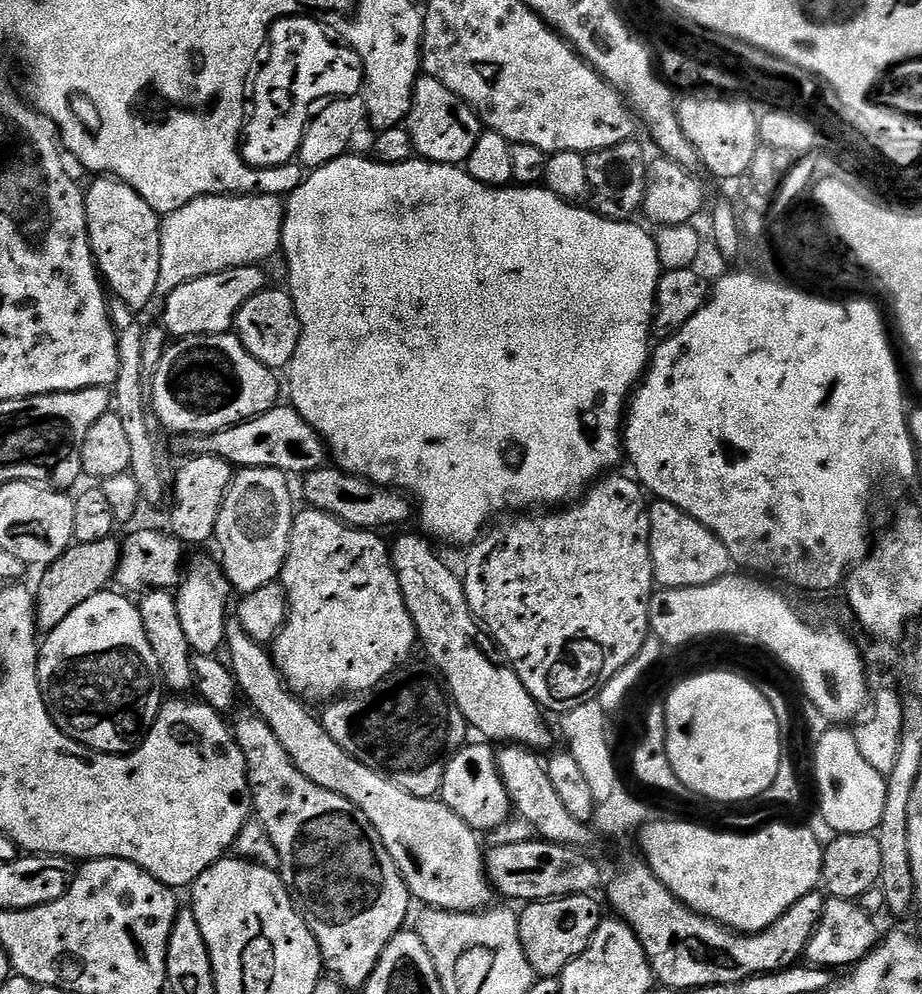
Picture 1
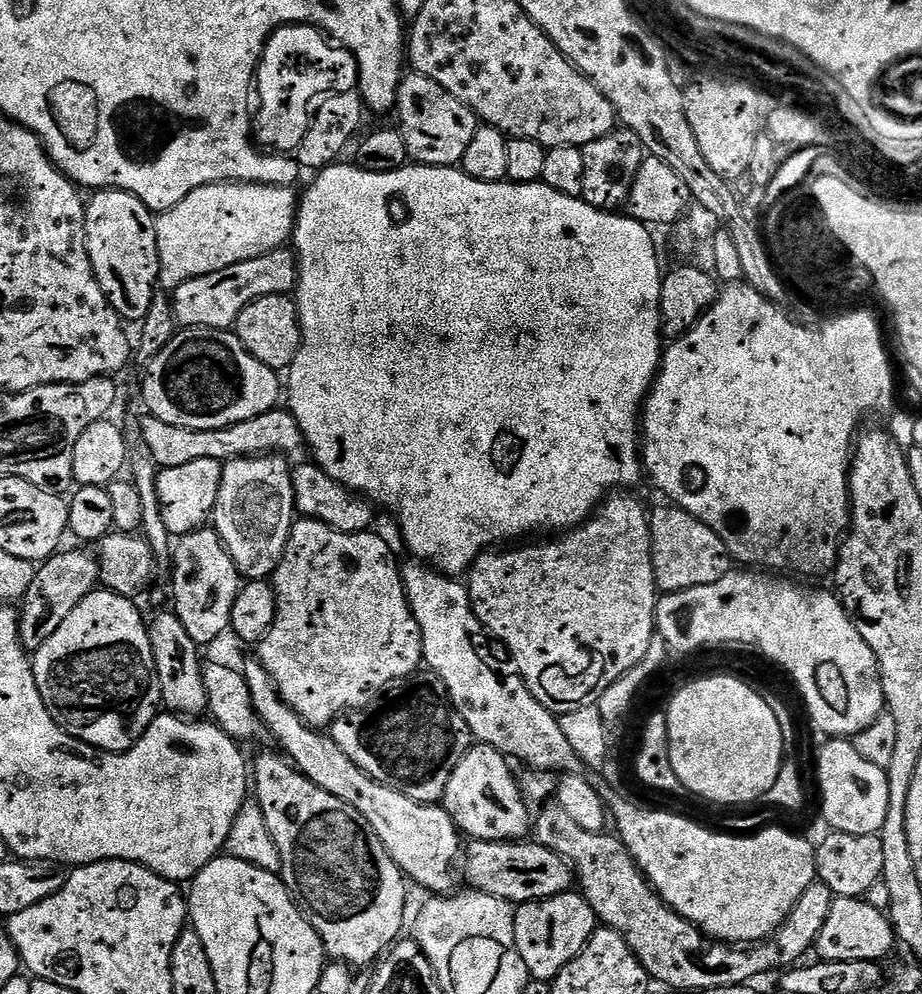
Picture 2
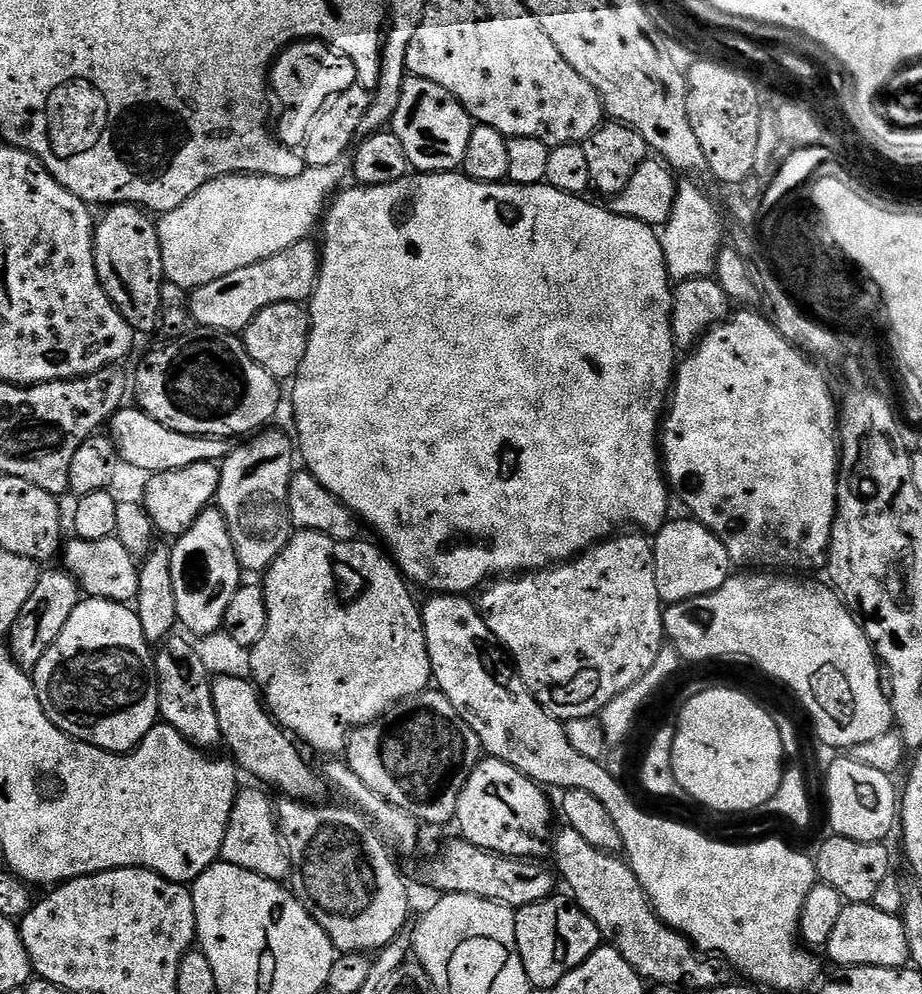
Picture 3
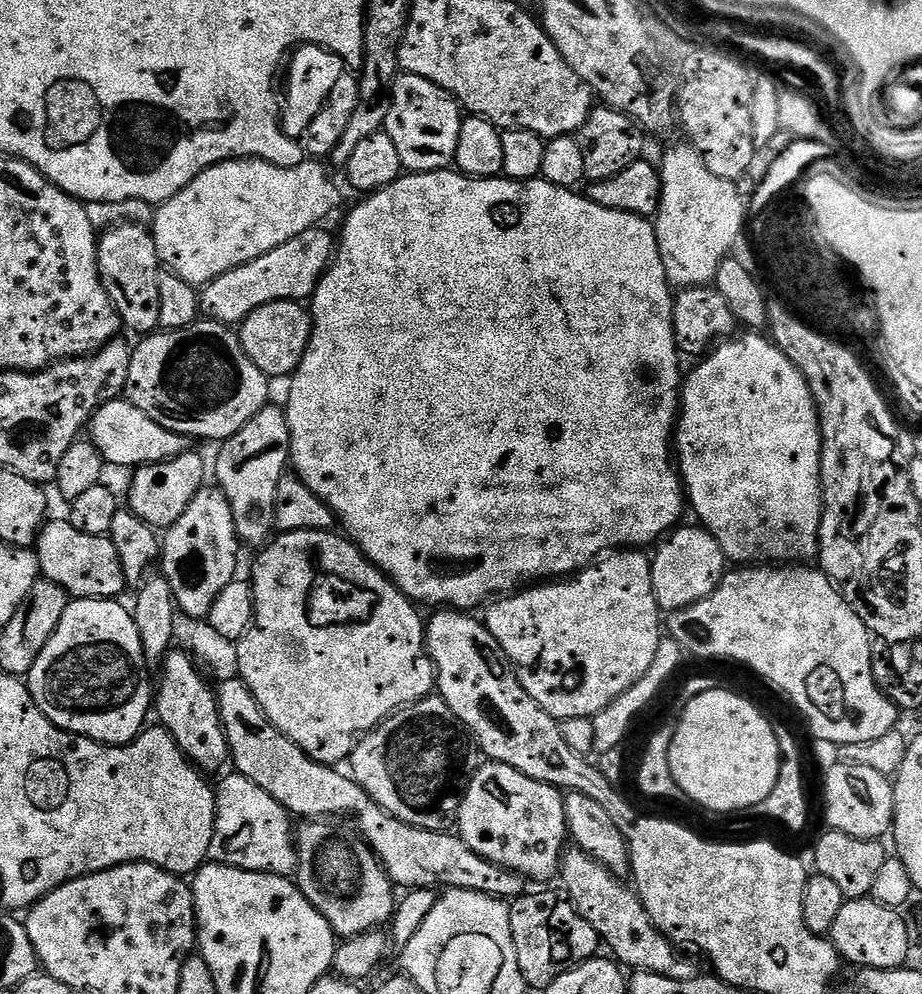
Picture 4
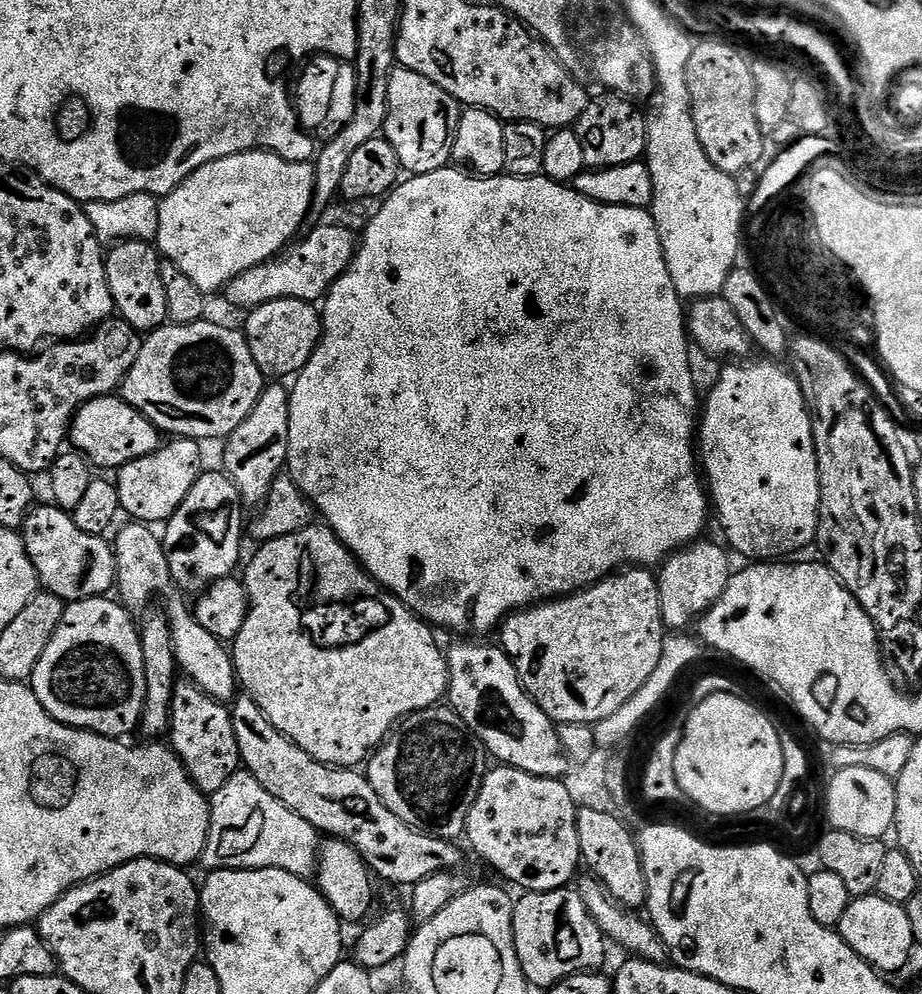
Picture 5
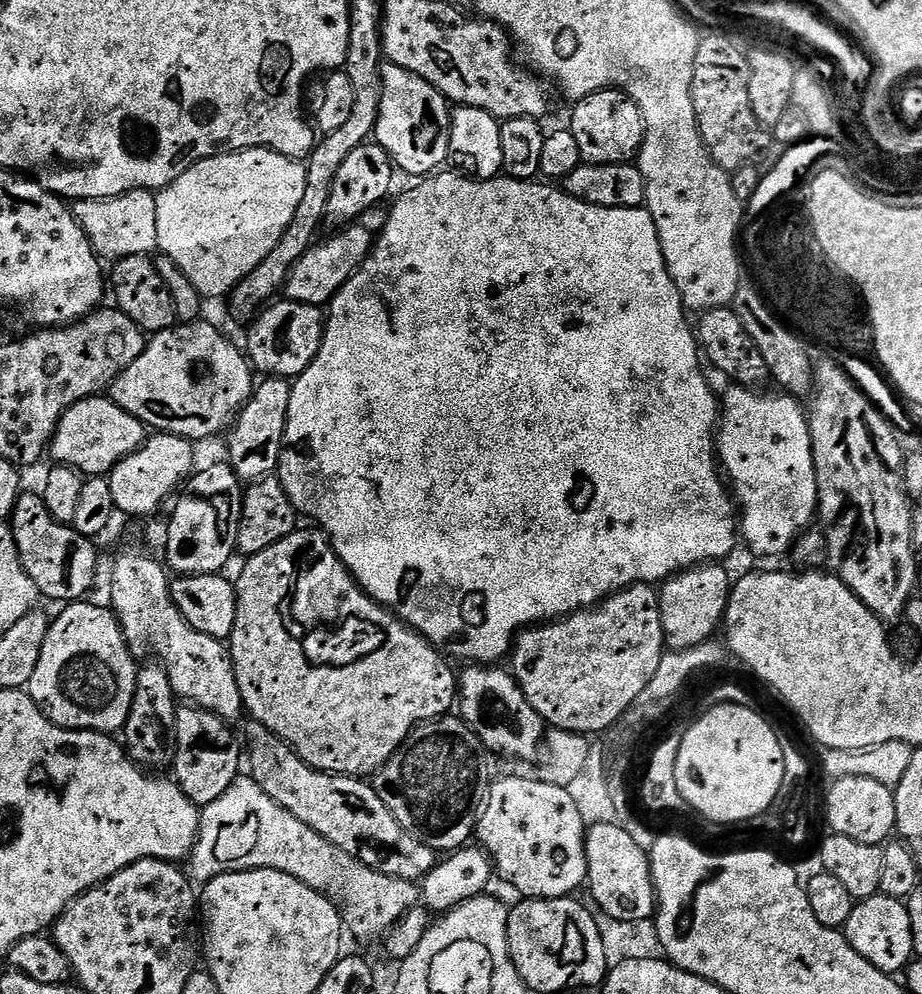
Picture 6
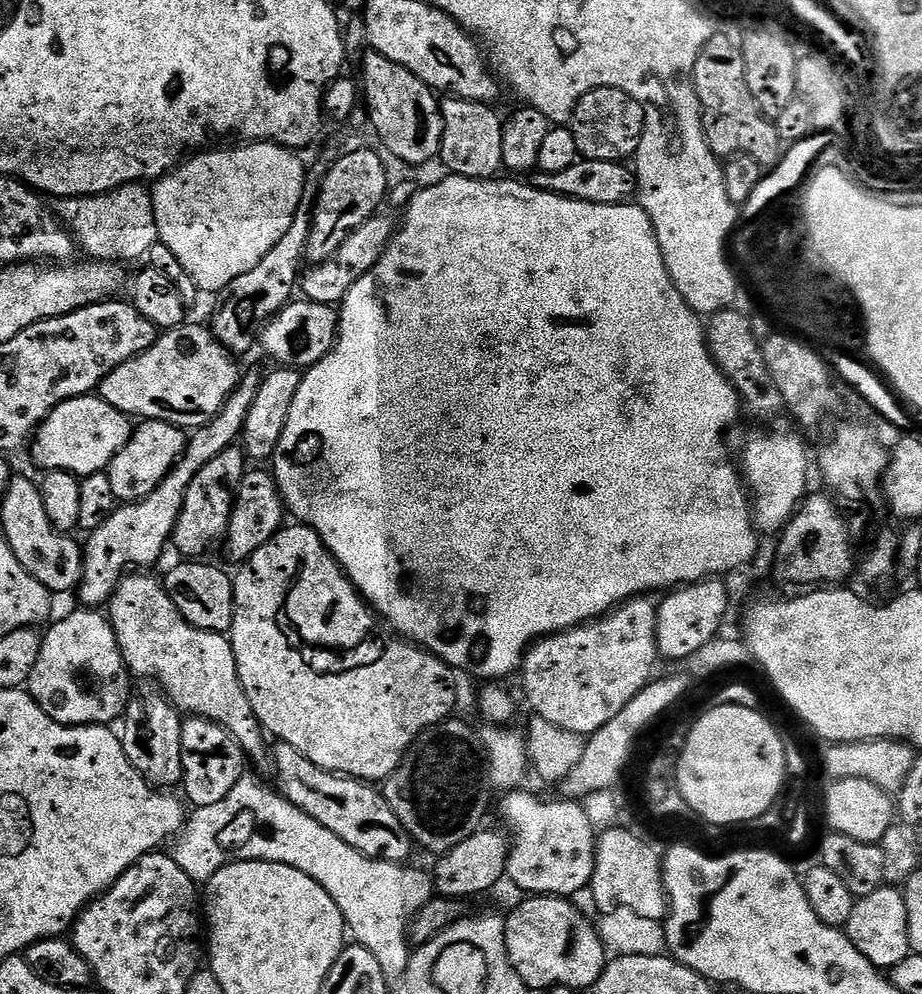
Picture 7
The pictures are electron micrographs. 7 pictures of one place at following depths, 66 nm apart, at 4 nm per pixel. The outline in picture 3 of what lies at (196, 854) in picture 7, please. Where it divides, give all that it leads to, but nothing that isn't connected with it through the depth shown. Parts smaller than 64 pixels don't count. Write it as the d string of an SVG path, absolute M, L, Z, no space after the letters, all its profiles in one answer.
M241 787L237 791L236 801L230 810L230 820L225 828L225 838L220 846L220 855L225 864L242 866L259 876L284 882L289 879L290 869L286 842L280 836L278 812L274 804L268 801L269 793L256 788Z

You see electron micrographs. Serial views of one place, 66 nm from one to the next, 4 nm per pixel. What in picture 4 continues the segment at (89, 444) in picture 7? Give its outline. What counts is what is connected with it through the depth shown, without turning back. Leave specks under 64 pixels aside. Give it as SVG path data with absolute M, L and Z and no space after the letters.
M127 398L111 400L103 404L92 415L86 428L93 446L100 452L105 465L116 468L135 470L146 464L161 464L163 460L173 460L176 456L189 451L189 437L178 434L174 430L166 430L150 418L150 414L142 414L138 406L131 404Z

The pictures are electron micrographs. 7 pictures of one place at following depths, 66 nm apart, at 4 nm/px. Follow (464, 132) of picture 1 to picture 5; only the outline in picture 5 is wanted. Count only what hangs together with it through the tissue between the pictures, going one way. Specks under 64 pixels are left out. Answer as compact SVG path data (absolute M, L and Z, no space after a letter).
M393 68L388 79L388 117L383 138L398 154L405 173L421 176L439 168L449 167L452 158L452 137L460 121L461 105L442 86L422 78L409 68Z

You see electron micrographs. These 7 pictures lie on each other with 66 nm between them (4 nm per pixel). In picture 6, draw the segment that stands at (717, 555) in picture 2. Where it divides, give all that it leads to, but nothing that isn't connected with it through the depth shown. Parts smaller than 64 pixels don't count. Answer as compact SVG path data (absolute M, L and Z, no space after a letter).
M709 562L681 571L663 581L658 595L664 642L669 649L681 652L705 644L717 635L716 627L719 629L724 623L726 606L734 583L733 577L728 577L724 567L723 563Z

